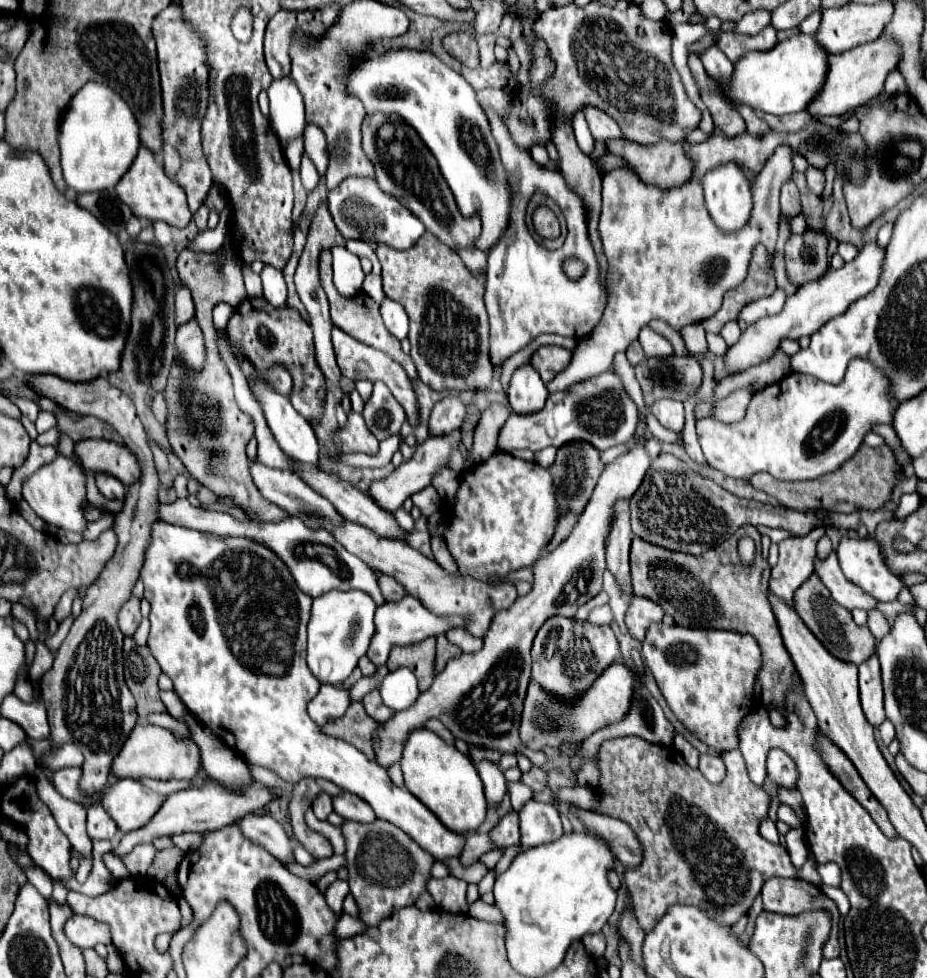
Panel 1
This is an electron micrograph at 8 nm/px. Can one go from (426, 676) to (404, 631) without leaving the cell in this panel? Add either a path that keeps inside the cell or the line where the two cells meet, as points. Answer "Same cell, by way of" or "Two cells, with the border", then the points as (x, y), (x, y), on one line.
Two cells, with the border (387, 665), (390, 651), (394, 647), (414, 645), (414, 643), (420, 643), (420, 641), (424, 641), (428, 637), (435, 636)

